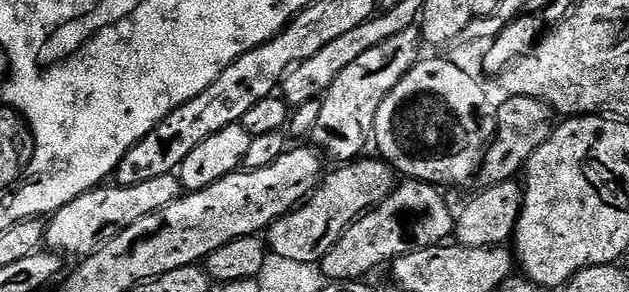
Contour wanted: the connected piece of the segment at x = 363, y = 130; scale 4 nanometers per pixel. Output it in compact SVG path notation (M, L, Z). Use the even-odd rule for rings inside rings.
M419 26L406 29L397 33L395 37L389 37L382 41L382 45L374 45L362 57L354 60L354 65L346 65L338 77L334 77L334 85L322 99L322 113L318 113L318 125L314 125L310 136L311 142L329 160L337 159L337 164L343 165L361 158L364 151L373 142L372 130L378 117L378 105L386 101L390 89L410 73L410 69L422 58L422 40Z

